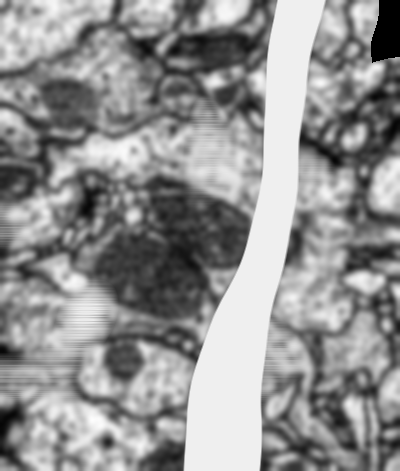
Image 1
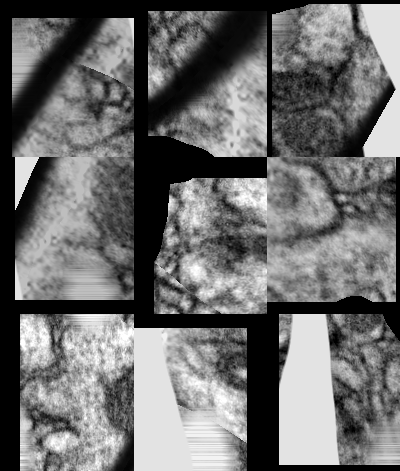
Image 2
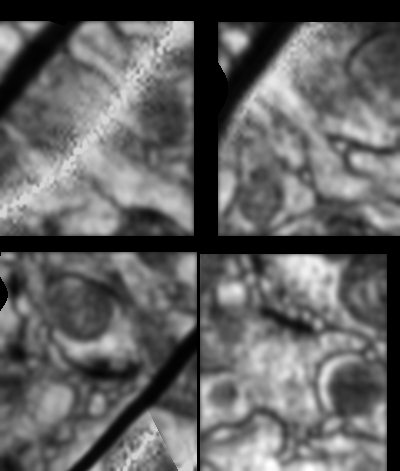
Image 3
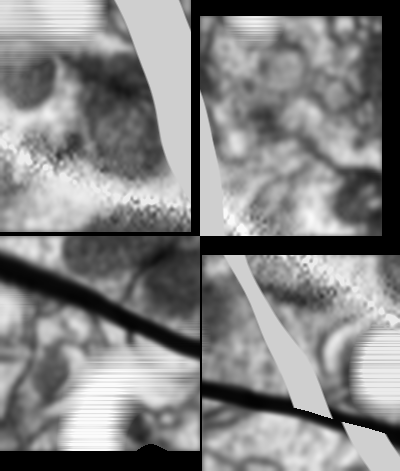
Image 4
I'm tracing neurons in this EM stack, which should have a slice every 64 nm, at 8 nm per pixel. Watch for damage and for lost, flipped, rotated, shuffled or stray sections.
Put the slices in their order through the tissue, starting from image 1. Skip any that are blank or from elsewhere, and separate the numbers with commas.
1, 2, 4, 3

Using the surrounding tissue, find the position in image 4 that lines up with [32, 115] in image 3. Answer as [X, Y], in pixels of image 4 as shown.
[238, 98]

